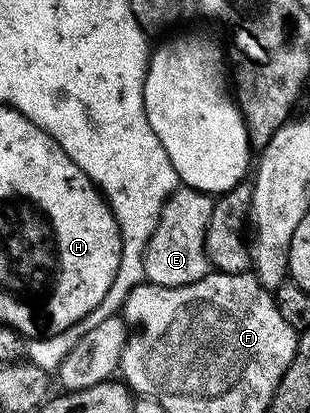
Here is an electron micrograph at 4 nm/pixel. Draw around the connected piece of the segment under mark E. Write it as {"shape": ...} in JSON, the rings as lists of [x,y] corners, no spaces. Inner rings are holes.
{"shape":[[[180,185],[163,203],[159,223],[143,253],[143,276],[152,286],[184,286],[201,280],[209,272],[205,232],[215,207],[210,194]]]}

